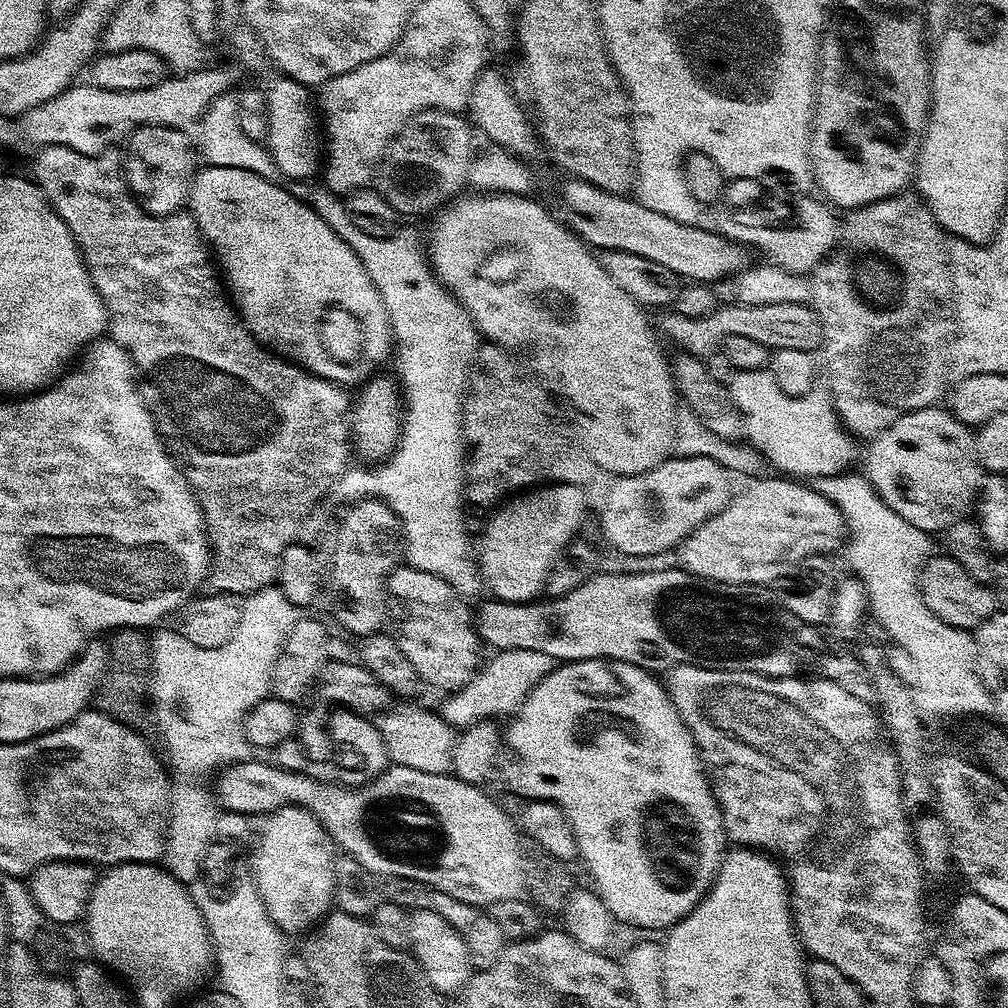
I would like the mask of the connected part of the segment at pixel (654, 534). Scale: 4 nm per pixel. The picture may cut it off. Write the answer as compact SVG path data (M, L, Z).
M675 457L663 460L648 472L621 476L612 488L612 509L608 512L606 540L628 556L656 556L667 548L675 549L681 540L692 535L692 531L728 505L730 473L718 462L706 457Z

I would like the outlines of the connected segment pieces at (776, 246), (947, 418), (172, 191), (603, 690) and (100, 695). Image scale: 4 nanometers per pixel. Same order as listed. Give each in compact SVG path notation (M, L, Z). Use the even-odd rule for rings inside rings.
M732 178L725 183L720 199L714 205L715 231L734 244L743 244L749 250L757 248L762 255L769 256L767 259L779 268L801 274L811 273L831 253L828 251L835 246L836 240L838 244L838 220L832 217L833 209L827 203L819 204L812 196L804 196L808 194L796 194L800 196L792 196L789 200L784 196L775 196L760 184L763 183L759 179L750 178Z
M933 406L931 408L919 408L913 412L907 412L902 418L898 418L898 422L894 422L886 430L882 430L877 436L871 437L868 453L864 456L863 475L867 476L870 486L874 486L874 490L882 498L882 502L886 502L886 506L890 506L890 510L894 510L894 514L898 514L902 518L906 518L906 522L910 522L910 526L918 526L918 530L929 534L943 533L950 525L958 523L965 519L973 511L980 493L980 485L982 481L982 469L980 459L976 453L976 437L973 429L969 425L964 424L958 418L954 418L952 413L944 406Z
M149 124L142 126L141 128L134 129L131 134L130 143L132 143L133 150L136 151L138 155L140 155L141 162L144 163L145 166L153 172L152 181L150 181L148 184L148 197L143 197L142 200L144 207L148 209L148 212L151 216L169 216L170 213L181 211L181 209L185 207L188 198L188 190L192 186L192 178L194 175L194 167L192 168L192 144L194 148L194 140L193 137L191 140L188 135L189 133L183 128L167 128L166 126L150 126Z
M570 660L554 667L546 674L527 698L522 701L518 711L508 721L508 732L502 736L502 759L499 771L504 771L504 780L525 801L552 801L564 812L576 839L576 850L579 859L584 859L588 872L592 875L594 891L606 902L609 910L623 924L633 924L641 930L661 928L667 930L695 910L697 904L704 899L720 870L722 853L725 851L726 837L724 819L720 813L720 803L712 793L709 773L700 758L694 738L690 730L682 722L678 710L668 696L667 687L655 680L653 673L646 668L639 668L630 662L621 660Z
M127 626L113 631L112 640L108 645L108 669L96 687L94 697L95 711L109 716L122 726L134 730L139 736L152 738L157 735L156 709L152 707L152 689L150 673L152 657L150 655L150 640L143 631Z

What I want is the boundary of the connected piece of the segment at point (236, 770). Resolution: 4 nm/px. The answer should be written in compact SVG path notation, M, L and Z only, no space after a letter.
M256 759L230 764L215 777L214 795L223 811L240 812L243 816L257 818L289 806L304 808L314 814L317 822L328 831L331 843L343 855L356 859L376 878L384 875L417 880L420 884L429 884L429 889L445 892L473 906L525 899L517 825L486 793L479 792L481 789L477 785L467 784L453 774L423 773L404 765L385 768L383 774L374 777L369 784L323 784L311 774L288 772L274 767L267 759Z

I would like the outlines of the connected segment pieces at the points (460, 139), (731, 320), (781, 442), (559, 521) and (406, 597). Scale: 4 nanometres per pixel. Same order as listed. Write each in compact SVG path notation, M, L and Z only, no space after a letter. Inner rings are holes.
M427 108L425 112L411 116L404 123L404 129L392 139L391 145L384 152L384 159L378 165L374 184L381 198L404 218L424 216L427 212L435 213L441 206L457 199L462 192L460 187L468 184L468 171L474 159L471 131L473 132L473 129L469 121L455 112Z
M733 302L717 307L705 317L684 317L675 310L668 310L658 324L658 332L665 341L673 340L681 353L701 358L708 357L723 345L724 338L730 334L742 334L742 338L754 338L769 350L778 349L815 351L822 340L820 322L811 305L782 302L778 304L746 305Z
M768 368L762 370L733 371L732 380L727 390L736 404L743 420L743 435L747 443L760 451L777 473L790 478L815 478L818 476L836 476L839 472L853 467L852 459L856 456L857 441L853 439L847 428L840 423L836 408L832 405L832 393L817 386L805 396L787 396L778 390L778 382L774 382Z
M550 484L521 491L491 513L478 544L478 571L497 600L532 602L544 592L548 571L586 519L585 489L579 484Z
M397 566L388 575L388 614L386 632L398 644L399 650L420 675L423 683L430 689L441 688L444 694L454 693L466 686L482 667L480 648L482 641L476 632L473 609L468 609L469 601L459 596L442 578L426 574L411 566Z

